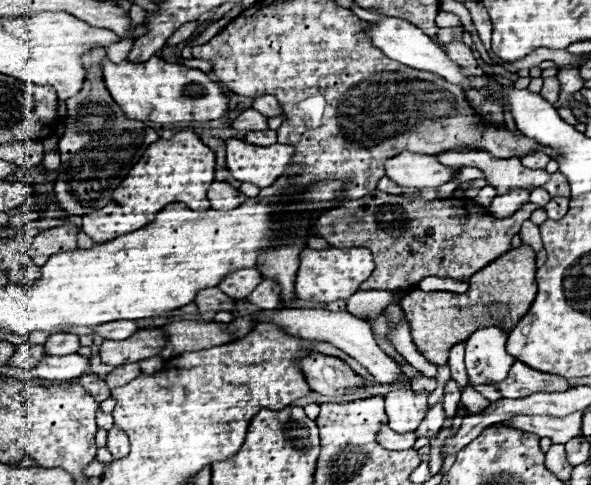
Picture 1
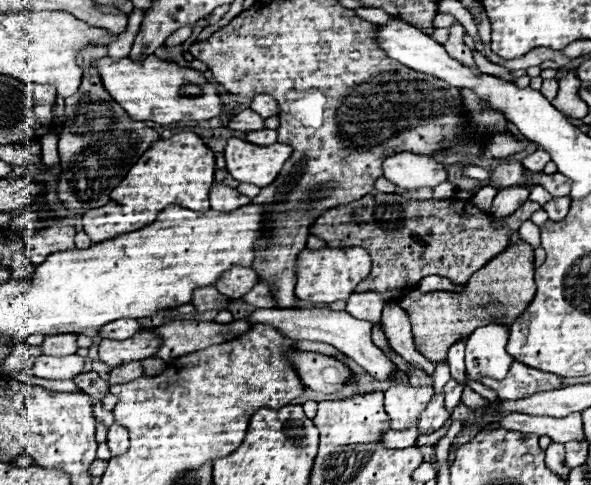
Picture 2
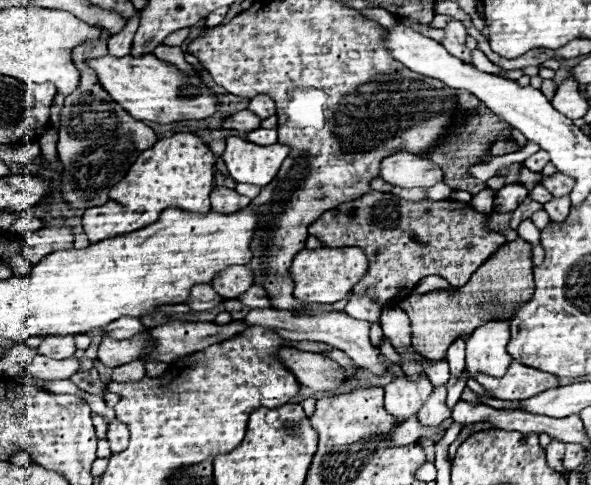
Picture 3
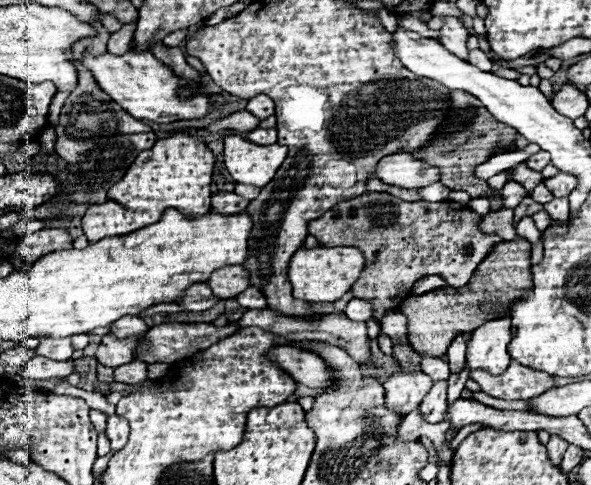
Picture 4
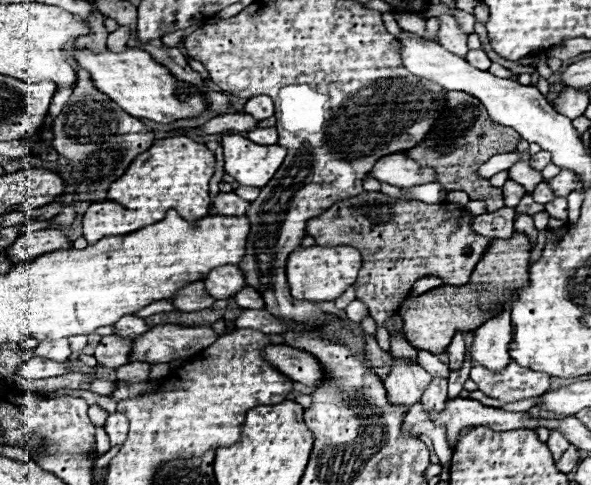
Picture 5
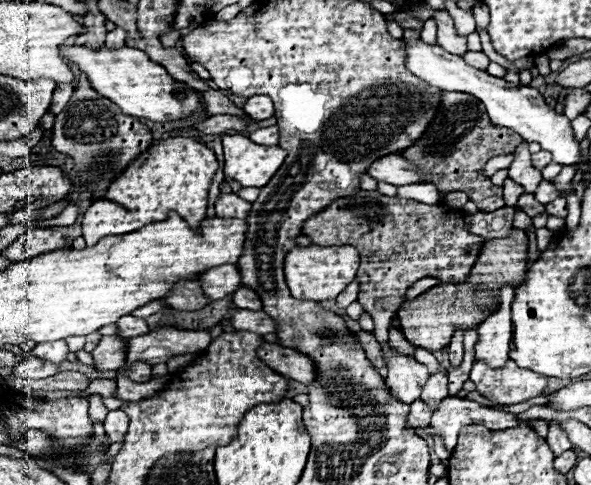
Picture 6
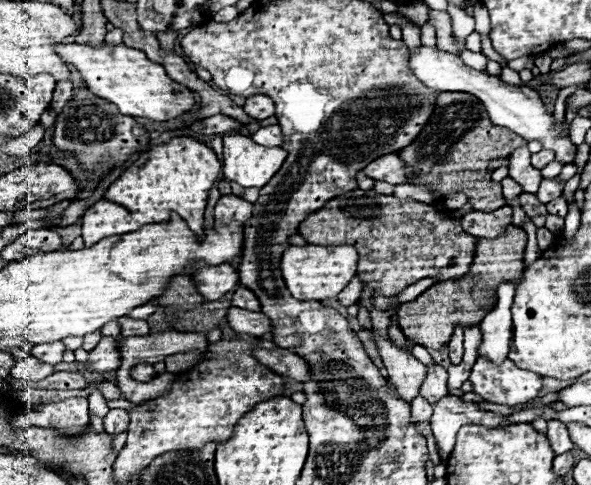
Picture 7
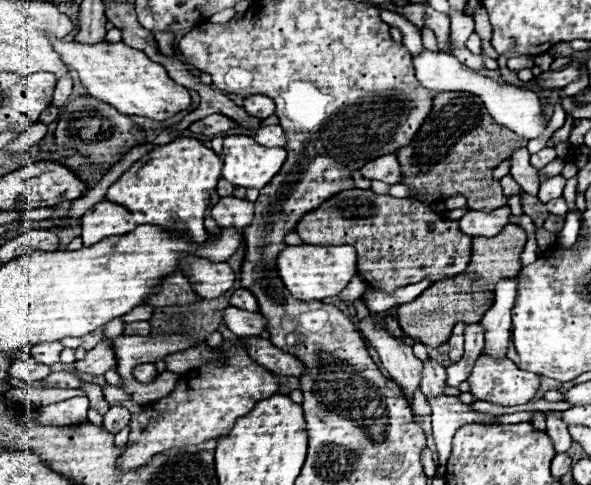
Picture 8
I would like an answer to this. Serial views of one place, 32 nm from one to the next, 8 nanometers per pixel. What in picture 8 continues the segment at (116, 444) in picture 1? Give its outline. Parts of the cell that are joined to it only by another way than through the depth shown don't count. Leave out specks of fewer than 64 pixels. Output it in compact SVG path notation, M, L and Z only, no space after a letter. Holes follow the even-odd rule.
M112 406L108 414L104 414L104 428L112 434L118 434L122 428L126 428L130 422L130 412L120 406Z

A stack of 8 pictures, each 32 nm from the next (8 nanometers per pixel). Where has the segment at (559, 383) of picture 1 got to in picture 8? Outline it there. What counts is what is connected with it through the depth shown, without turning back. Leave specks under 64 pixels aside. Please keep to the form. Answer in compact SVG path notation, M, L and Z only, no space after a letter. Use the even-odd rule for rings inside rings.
M480 356L468 378L470 392L478 400L486 400L502 406L526 404L534 398L540 388L540 376L534 372L520 370L512 360L492 360L490 356Z

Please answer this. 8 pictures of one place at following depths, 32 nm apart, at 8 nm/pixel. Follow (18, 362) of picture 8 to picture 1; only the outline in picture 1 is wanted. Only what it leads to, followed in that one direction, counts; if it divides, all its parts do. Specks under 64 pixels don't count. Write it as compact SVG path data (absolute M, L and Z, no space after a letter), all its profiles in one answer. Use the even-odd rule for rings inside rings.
M70 354L70 356L46 356L42 362L34 368L34 374L38 378L46 380L58 380L58 382L68 382L78 376L82 376L88 368L88 358L80 354Z

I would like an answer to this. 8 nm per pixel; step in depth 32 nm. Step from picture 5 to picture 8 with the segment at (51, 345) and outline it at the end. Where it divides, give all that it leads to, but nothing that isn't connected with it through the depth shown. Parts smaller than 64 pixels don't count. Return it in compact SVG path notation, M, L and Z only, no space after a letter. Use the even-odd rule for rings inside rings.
M54 342L54 344L34 344L30 348L30 354L42 362L42 364L56 364L60 362L60 352L64 350L64 346L60 342Z

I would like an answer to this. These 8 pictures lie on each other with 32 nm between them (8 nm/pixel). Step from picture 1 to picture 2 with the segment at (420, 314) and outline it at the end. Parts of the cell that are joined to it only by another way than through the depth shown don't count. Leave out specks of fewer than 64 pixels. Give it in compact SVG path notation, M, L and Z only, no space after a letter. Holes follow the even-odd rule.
M520 240L516 246L508 246L500 256L492 258L486 266L474 272L464 292L426 292L424 294L424 292L412 290L398 304L406 310L412 322L412 336L414 336L416 350L424 354L430 362L442 364L446 362L448 348L456 344L456 340L468 338L476 328L482 328L484 324L504 324L510 328L514 324L512 320L516 320L534 298L534 292L536 292L534 250L530 244ZM486 304L494 304L500 308L488 308Z

